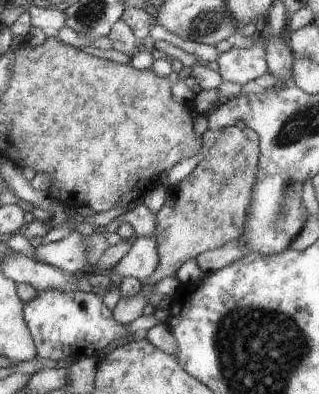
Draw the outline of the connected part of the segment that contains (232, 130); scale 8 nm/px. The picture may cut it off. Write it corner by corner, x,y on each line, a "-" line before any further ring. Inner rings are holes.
223,126
221,130
196,167
178,185
167,187
164,203
155,215
153,237
157,243
159,263
154,273
142,282
136,295
118,299
111,310
117,323
125,325
138,318
147,305
146,299
153,294
154,283
175,275
184,261
241,238
258,169
258,135
248,128
237,129
235,126

